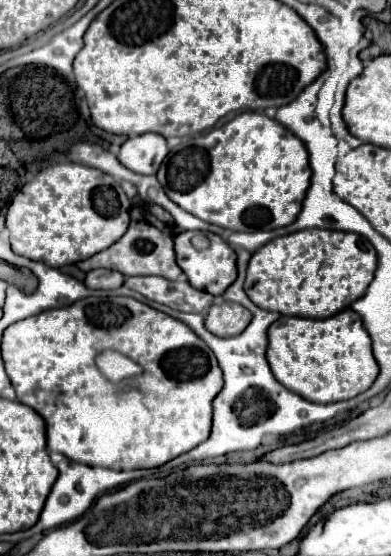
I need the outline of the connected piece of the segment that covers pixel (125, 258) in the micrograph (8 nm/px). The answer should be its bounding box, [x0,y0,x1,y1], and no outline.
[77,207,183,281]

